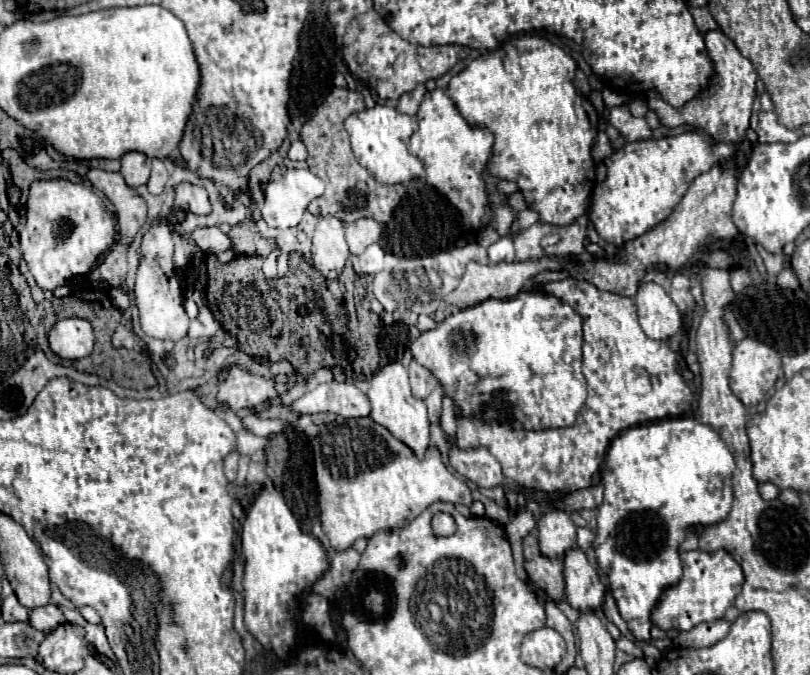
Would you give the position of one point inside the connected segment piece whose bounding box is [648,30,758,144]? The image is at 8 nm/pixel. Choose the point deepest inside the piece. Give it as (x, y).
(723, 111)

